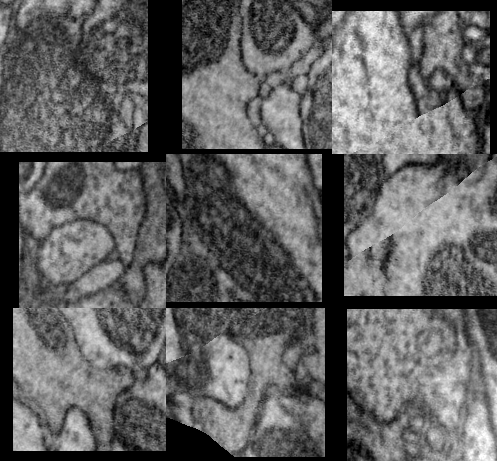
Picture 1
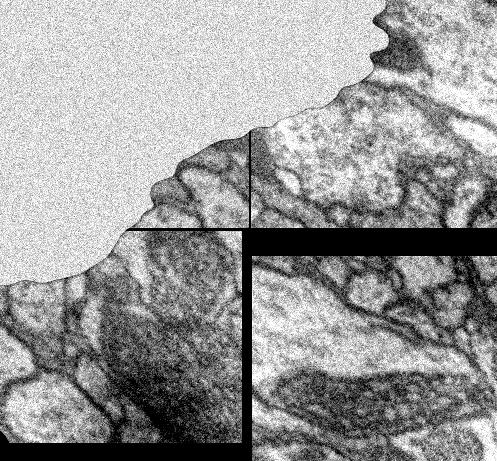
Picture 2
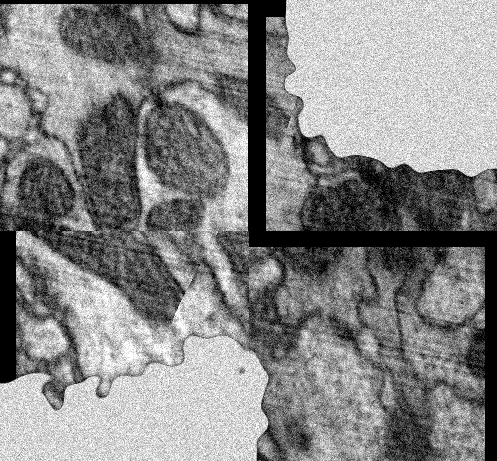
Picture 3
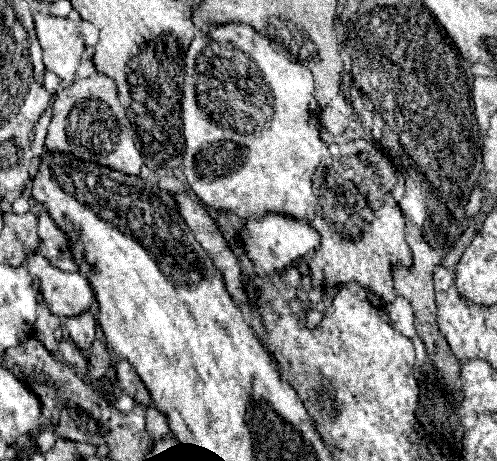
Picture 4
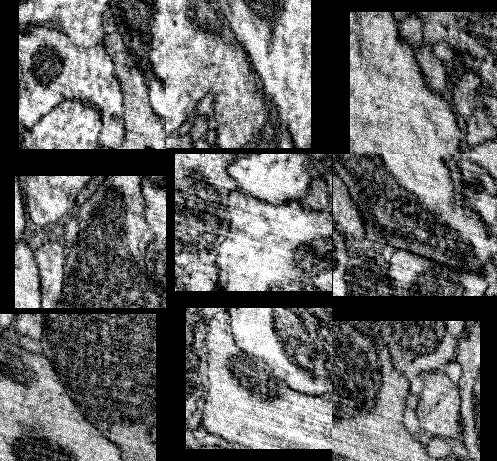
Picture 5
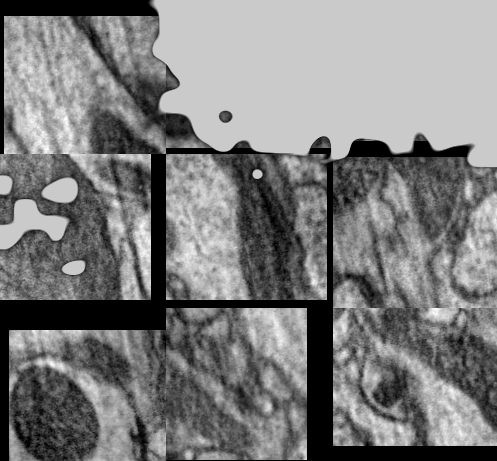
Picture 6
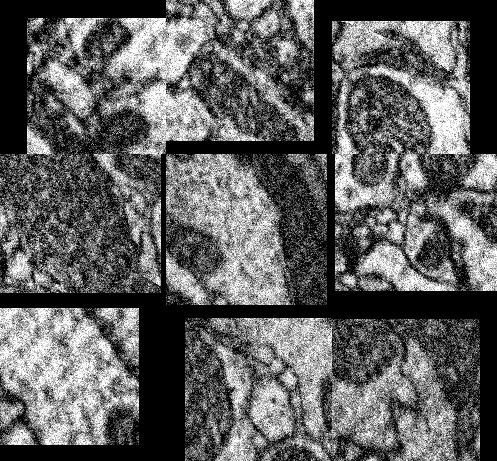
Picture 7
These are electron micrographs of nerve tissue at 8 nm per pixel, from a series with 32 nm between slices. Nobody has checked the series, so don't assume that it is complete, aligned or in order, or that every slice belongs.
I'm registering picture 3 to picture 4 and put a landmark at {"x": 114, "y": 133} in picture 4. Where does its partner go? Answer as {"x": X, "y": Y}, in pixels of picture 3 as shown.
{"x": 67, "y": 198}

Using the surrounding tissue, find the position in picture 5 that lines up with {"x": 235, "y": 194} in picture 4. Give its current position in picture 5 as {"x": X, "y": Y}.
{"x": 306, "y": 219}

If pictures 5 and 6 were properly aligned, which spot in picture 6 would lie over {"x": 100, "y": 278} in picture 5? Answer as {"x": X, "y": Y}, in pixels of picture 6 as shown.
{"x": 82, "y": 290}

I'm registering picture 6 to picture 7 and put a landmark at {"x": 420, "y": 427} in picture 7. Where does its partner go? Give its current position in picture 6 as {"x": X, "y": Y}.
{"x": 398, "y": 251}

